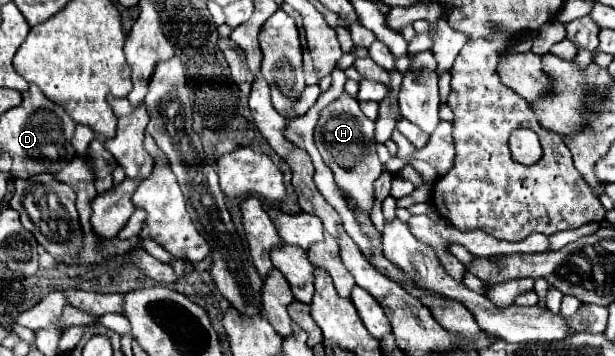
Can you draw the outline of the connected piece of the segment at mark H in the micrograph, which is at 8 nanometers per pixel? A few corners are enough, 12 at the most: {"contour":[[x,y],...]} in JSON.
{"contour":[[341,94],[315,126],[335,184],[371,212],[373,122]]}

